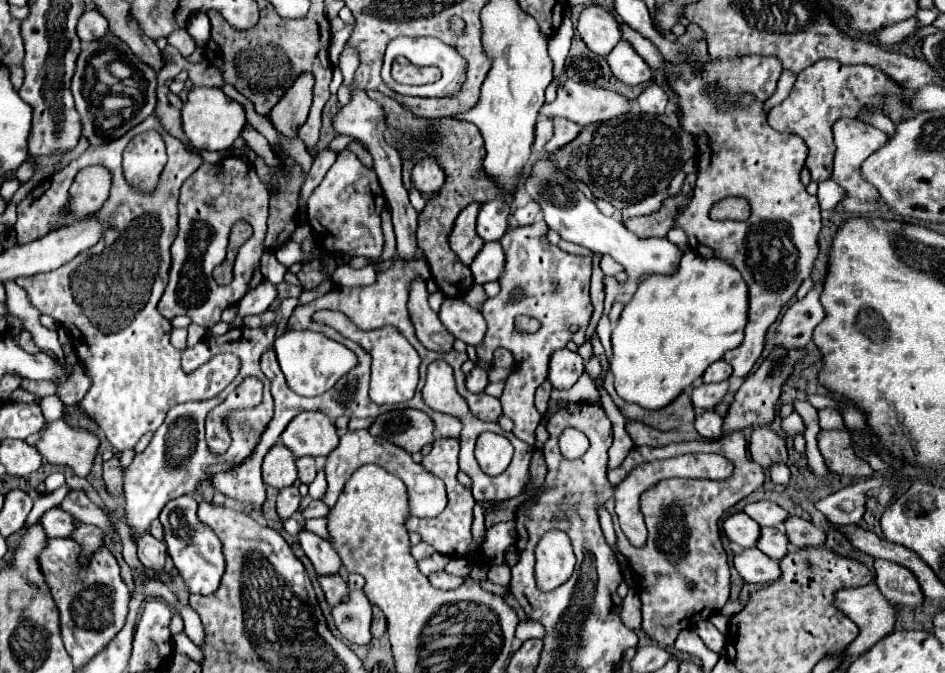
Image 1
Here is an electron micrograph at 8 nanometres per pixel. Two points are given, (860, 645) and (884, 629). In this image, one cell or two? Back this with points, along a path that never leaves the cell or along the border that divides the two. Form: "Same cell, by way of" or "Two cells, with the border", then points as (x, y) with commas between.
Same cell, by way of (868, 631)

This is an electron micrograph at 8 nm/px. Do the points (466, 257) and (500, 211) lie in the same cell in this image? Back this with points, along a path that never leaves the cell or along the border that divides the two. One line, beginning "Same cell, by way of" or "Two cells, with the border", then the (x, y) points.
Two cells, with the border (481, 204), (480, 212), (477, 218), (476, 231), (485, 242)

